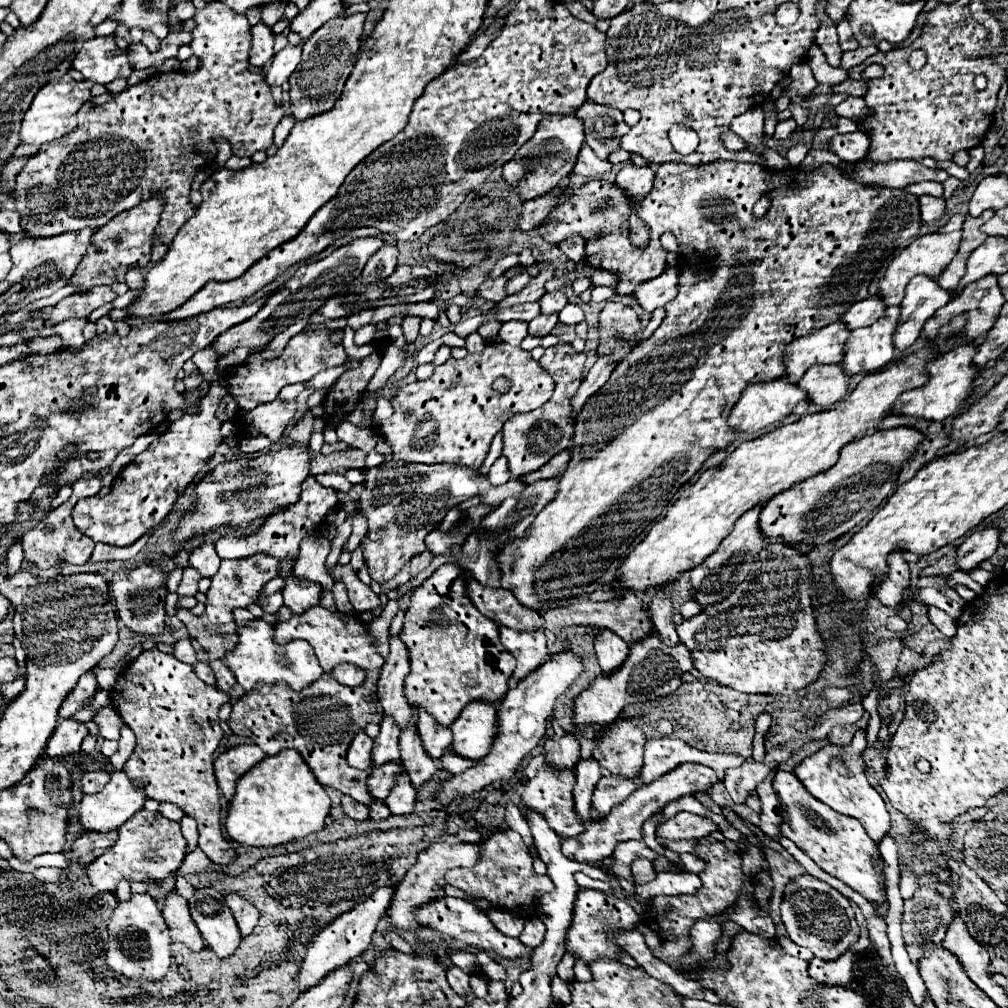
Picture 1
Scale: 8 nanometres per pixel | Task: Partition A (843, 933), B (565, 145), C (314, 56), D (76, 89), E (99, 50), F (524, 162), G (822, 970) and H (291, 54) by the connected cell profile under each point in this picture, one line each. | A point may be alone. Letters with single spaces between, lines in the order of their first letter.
A
B F
C
D
E
G
H

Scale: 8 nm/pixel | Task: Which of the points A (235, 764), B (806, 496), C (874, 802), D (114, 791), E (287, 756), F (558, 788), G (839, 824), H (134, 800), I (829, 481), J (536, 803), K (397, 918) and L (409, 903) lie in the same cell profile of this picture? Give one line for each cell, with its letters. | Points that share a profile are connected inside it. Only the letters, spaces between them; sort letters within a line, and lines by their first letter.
A
B I
C
D H
E
F J
G
K L

